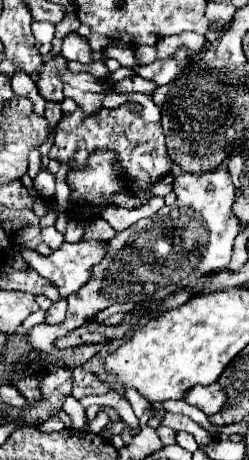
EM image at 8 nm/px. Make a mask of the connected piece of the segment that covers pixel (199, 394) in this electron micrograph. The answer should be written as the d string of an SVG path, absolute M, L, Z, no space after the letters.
M219 382L203 388L203 386L197 386L197 388L191 388L187 394L185 394L185 402L191 404L191 406L197 406L201 412L205 412L207 416L223 410L227 404L229 404L229 398L223 390L223 386Z

